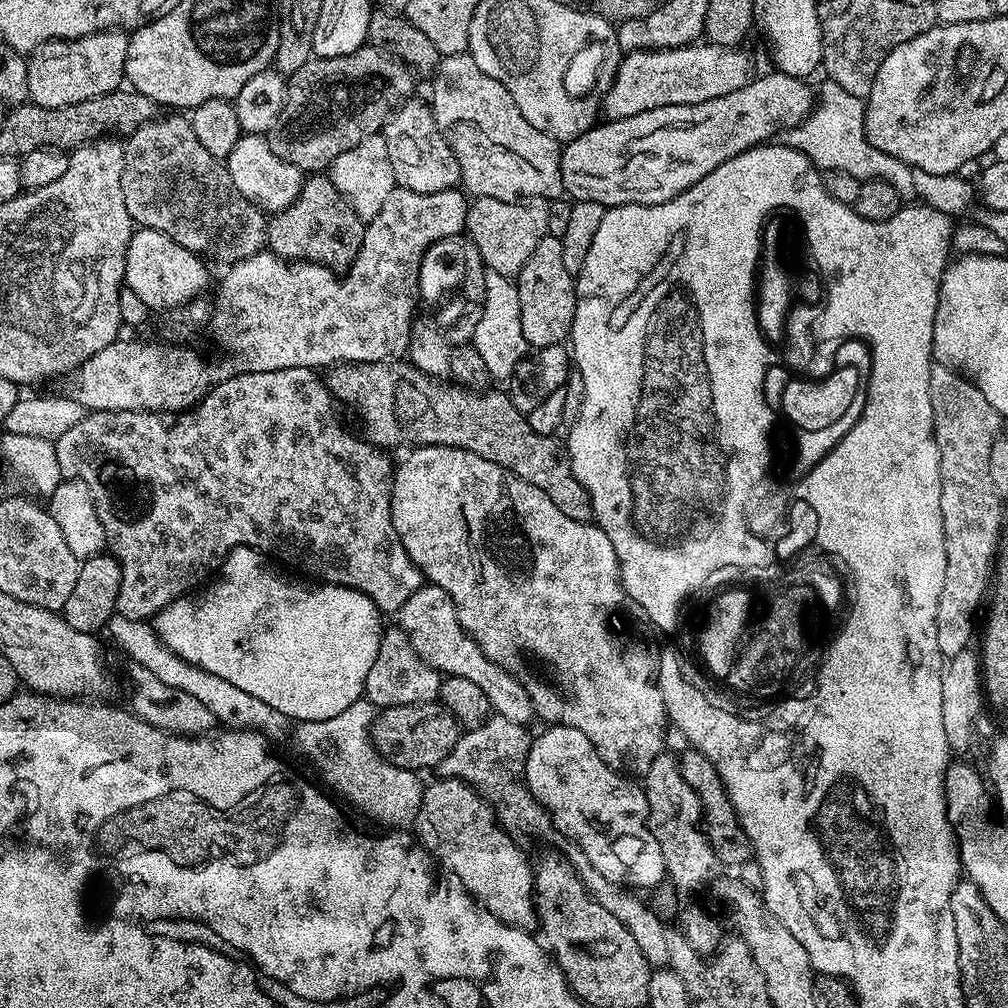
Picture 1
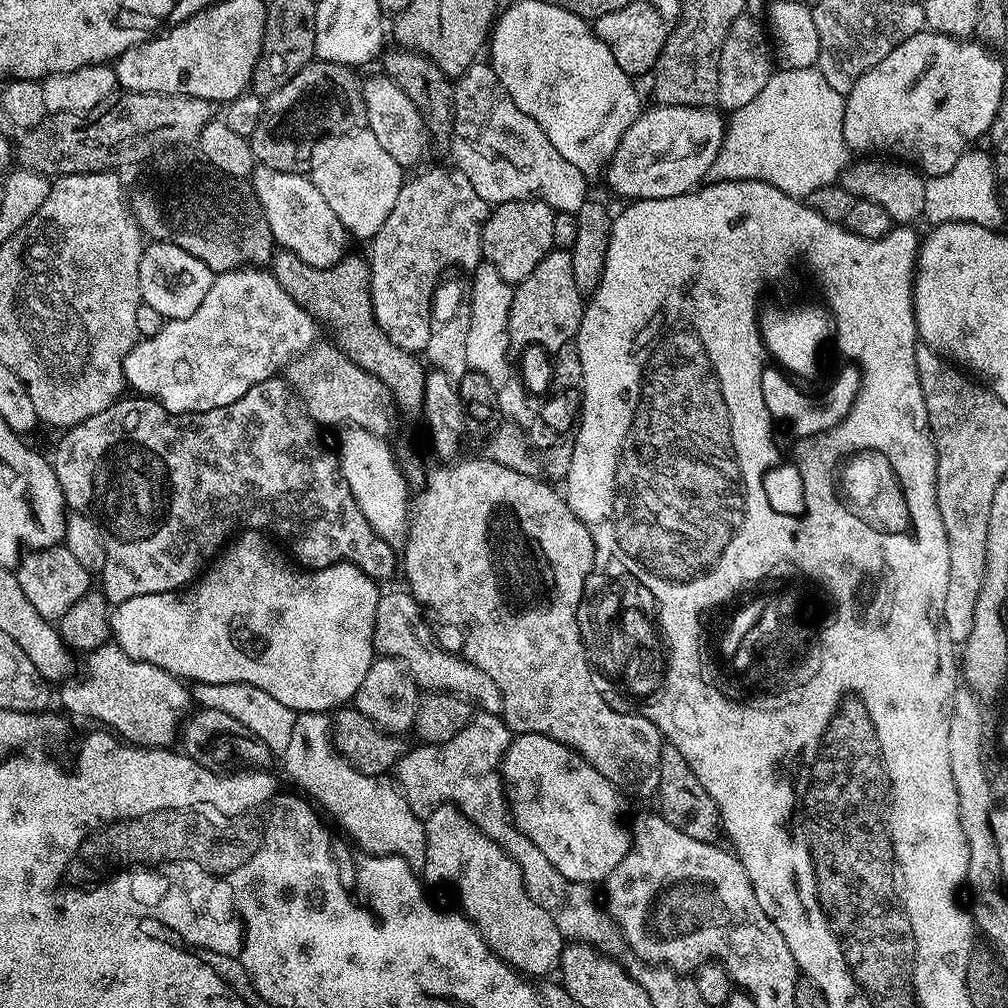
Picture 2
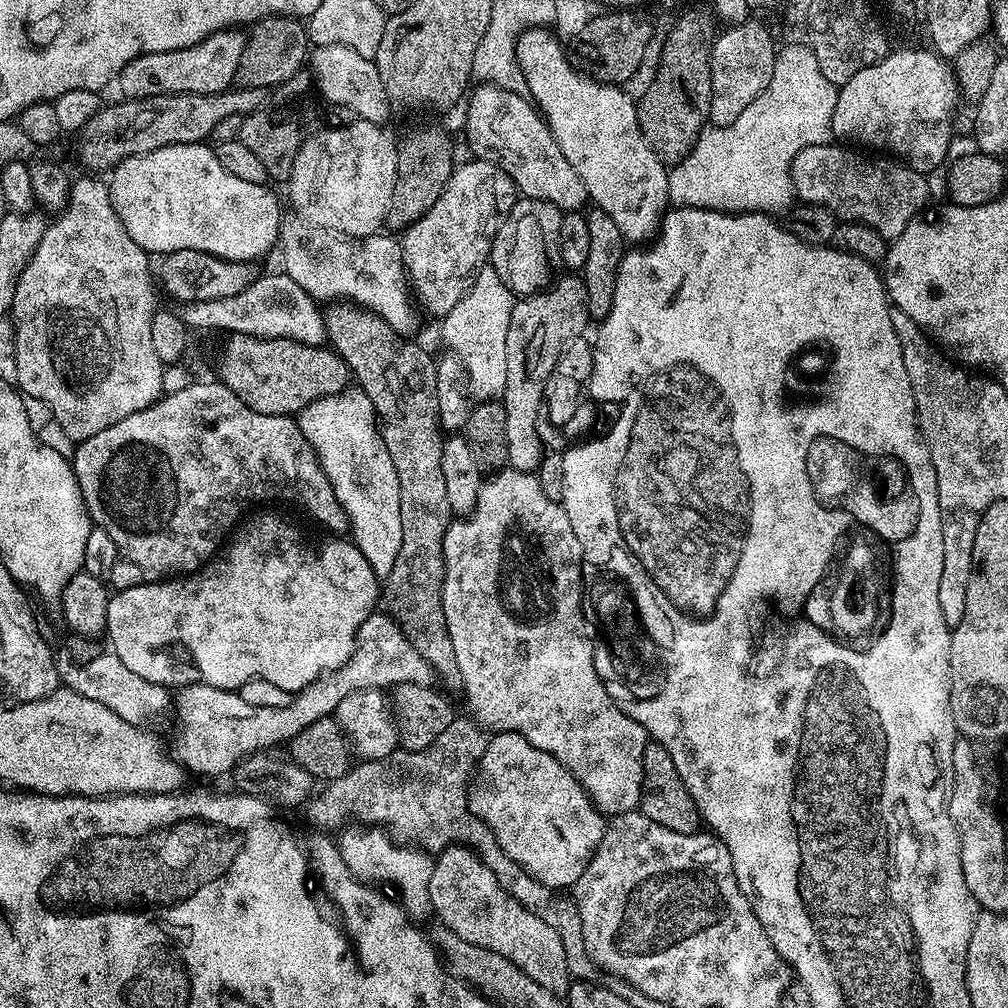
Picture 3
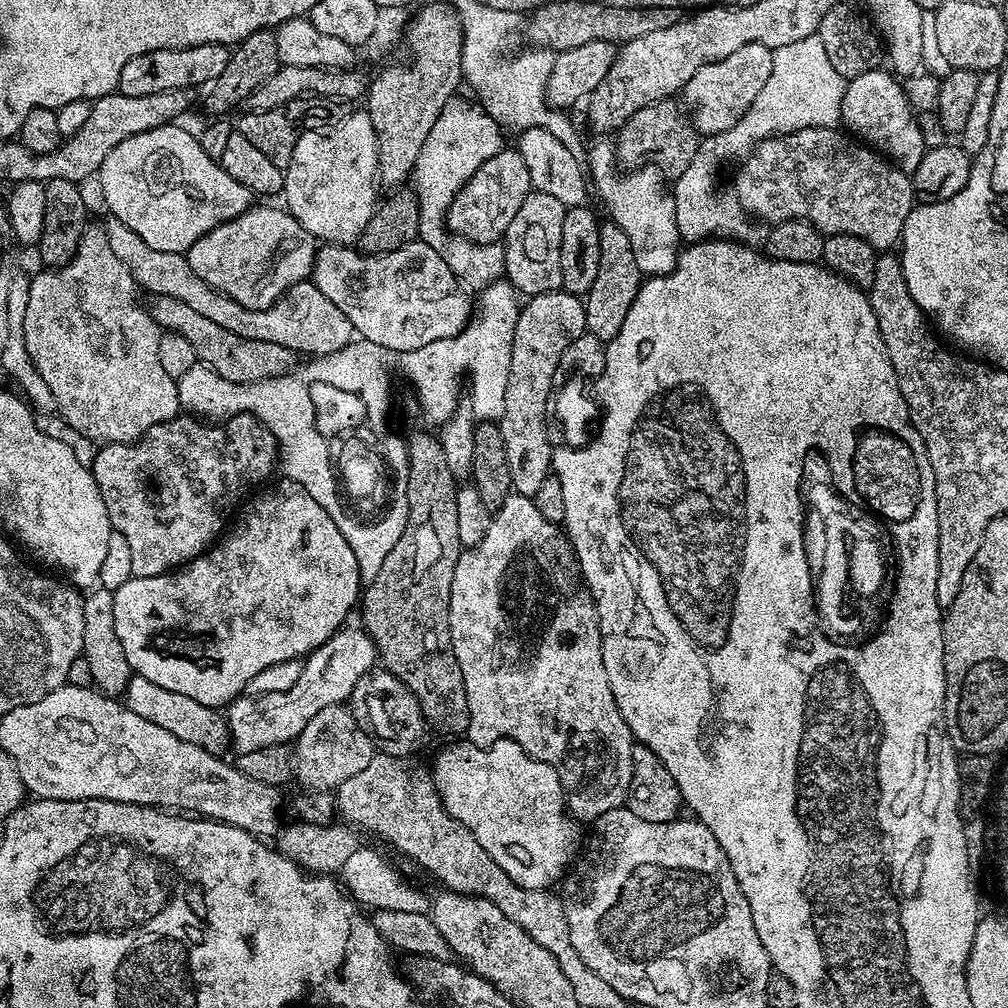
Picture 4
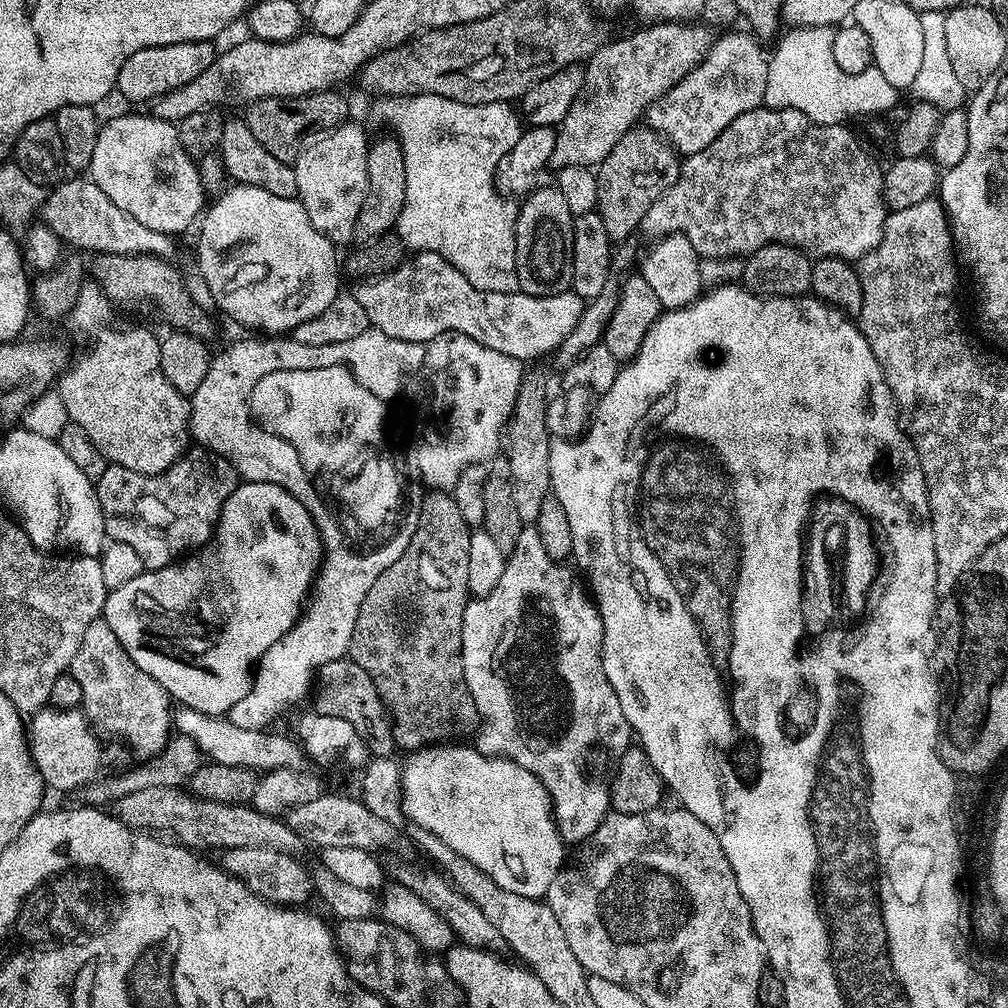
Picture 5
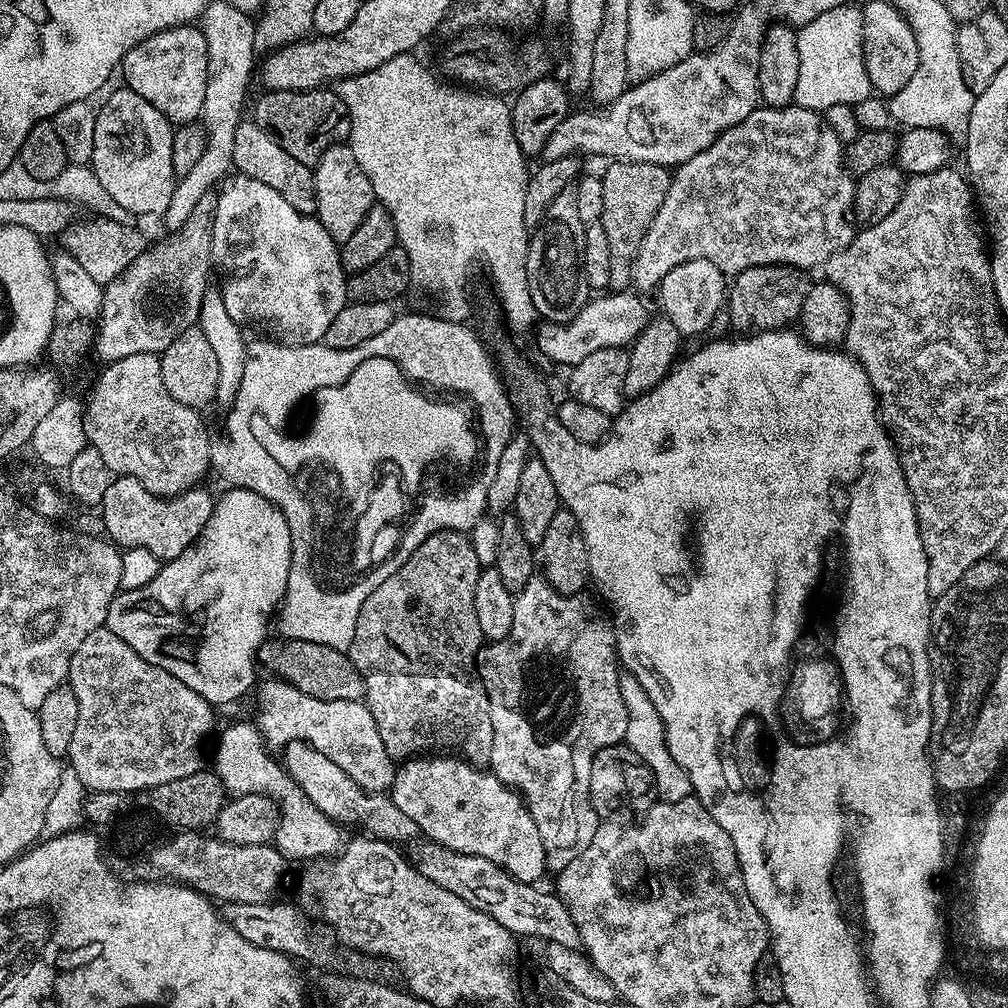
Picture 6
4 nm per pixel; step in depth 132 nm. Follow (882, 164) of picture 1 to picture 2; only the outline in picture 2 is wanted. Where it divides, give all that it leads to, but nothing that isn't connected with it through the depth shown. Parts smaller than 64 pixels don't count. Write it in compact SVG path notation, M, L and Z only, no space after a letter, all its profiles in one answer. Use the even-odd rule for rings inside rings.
M781 67L773 71L770 82L762 86L761 92L727 117L724 141L718 158L714 158L711 179L761 180L797 198L807 198L814 190L837 183L850 163L850 149L842 134L845 99L845 93L834 90L834 86L822 78L819 67Z

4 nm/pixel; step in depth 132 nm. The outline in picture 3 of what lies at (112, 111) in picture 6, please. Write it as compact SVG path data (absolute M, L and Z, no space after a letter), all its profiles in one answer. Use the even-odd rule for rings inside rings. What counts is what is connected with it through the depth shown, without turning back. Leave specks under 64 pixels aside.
M204 142L199 144L164 144L161 148L155 148L144 154L134 154L120 164L117 164L110 172L112 180L109 179L107 181L108 193L112 199L114 210L122 222L122 226L126 226L126 234L130 234L130 238L134 238L134 242L138 242L138 246L142 246L142 250L149 254L155 254L155 252L167 254L169 252L177 252L178 250L198 250L199 252L206 252L211 256L217 256L223 260L256 262L259 256L264 256L271 248L273 251L277 247L282 219L280 200L268 189L269 185L267 183L255 184L254 182L242 182L242 178L237 178L235 174L227 172L222 166L222 162L218 162L215 151L211 147L207 148L208 146Z

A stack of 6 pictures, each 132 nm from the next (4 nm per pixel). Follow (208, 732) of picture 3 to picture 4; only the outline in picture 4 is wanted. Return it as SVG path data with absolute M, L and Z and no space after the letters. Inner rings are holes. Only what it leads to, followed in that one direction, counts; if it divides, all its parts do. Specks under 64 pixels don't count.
M341 627L340 631L333 634L322 646L313 648L308 653L298 674L298 682L294 682L294 686L290 686L290 690L265 696L244 694L227 705L228 735L231 747L233 749L236 747L237 753L262 750L266 746L288 744L295 741L296 737L302 734L302 730L306 730L306 722L310 722L310 718L314 718L314 714L318 714L318 710L322 710L322 706L344 704L351 697L354 686L358 686L358 678L362 678L362 674L372 671L378 657L376 643L368 637L368 633L364 631L363 627L348 627Z

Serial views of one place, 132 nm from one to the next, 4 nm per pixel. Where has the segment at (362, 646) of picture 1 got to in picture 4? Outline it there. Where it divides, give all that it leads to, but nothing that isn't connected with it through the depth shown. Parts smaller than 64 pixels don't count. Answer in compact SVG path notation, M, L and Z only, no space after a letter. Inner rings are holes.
M280 478L273 488L265 487L248 505L243 505L244 513L236 525L233 523L217 539L216 543L183 565L182 570L163 572L160 576L133 576L122 587L112 593L114 598L114 630L118 634L118 642L122 642L122 650L126 654L126 662L132 667L133 673L142 678L150 678L154 686L162 686L165 690L175 690L177 694L186 694L194 698L194 702L202 702L202 706L223 709L232 703L247 689L254 674L262 674L275 664L284 664L288 660L300 660L307 657L313 648L322 646L333 634L340 631L348 611L357 607L362 596L362 581L358 570L358 558L354 558L354 550L350 550L350 542L342 538L342 530L334 526L334 518L306 494L306 490L298 482L287 478Z

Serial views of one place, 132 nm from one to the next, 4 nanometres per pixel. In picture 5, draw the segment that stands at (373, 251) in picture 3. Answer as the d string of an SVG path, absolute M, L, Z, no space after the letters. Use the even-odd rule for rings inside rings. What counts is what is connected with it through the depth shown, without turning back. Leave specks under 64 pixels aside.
M433 252L409 255L390 274L376 276L372 280L361 280L355 287L354 294L358 302L362 302L362 310L366 310L369 325L382 334L390 334L390 338L420 342L441 336L443 332L457 332L490 350L498 350L498 354L506 354L521 362L536 360L539 356L554 351L579 326L586 308L585 300L571 290L557 296L531 296L519 290L483 292L466 282L463 274L453 264L446 262L446 258Z

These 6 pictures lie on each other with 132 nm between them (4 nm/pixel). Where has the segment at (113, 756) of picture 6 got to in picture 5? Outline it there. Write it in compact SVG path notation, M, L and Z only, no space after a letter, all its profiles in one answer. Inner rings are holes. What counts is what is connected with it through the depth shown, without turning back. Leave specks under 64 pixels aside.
M102 618L86 626L70 674L82 686L82 711L101 737L121 736L140 758L155 758L165 750L174 732L174 701L146 670L134 666L130 654L114 638L114 630Z

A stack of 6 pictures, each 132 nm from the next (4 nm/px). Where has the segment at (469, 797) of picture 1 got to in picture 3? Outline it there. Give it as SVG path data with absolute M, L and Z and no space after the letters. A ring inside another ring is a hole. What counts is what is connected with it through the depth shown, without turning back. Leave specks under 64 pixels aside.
M449 844L435 857L430 874L430 898L435 915L439 923L454 930L462 938L475 940L482 946L502 954L502 958L510 958L514 966L522 966L530 978L534 978L546 990L557 994L568 991L570 977L566 962L566 946L562 946L562 938L558 938L558 930L554 926L546 926L538 914L534 914L518 902L518 898L511 896L500 884L500 880L472 848L462 844Z

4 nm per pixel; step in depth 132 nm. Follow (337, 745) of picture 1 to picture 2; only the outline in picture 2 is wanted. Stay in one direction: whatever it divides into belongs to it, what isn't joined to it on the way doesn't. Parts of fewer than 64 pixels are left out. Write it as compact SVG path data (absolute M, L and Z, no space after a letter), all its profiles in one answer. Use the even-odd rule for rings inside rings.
M325 713L296 715L294 731L282 760L289 778L297 784L295 787L311 797L325 813L328 811L349 832L351 843L360 851L371 852L373 856L400 856L412 869L423 869L426 862L424 820L416 817L417 809L408 803L407 795L399 787L383 784L383 779L354 770L340 756L334 743L333 721Z

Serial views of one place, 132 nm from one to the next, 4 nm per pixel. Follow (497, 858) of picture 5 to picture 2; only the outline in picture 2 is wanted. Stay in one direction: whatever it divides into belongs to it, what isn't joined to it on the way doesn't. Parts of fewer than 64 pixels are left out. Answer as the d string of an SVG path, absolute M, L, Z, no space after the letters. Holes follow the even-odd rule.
M522 732L513 735L510 746L504 751L504 759L500 761L500 774L504 777L504 786L508 797L508 807L512 820L546 854L547 860L558 871L574 882L582 882L593 886L606 880L609 873L626 858L630 843L630 828L620 821L620 796L616 785L611 784L586 758L582 758L572 748L562 742L554 742L554 738L546 738L542 734Z

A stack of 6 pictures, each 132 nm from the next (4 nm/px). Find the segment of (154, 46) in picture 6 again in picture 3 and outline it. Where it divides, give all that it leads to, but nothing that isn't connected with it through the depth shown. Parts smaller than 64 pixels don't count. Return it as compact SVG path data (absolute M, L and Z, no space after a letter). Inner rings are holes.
M226 28L210 34L194 46L182 50L142 54L134 58L121 70L118 85L125 97L141 100L147 96L169 96L170 94L214 94L233 87L236 71L242 62L245 33L236 28Z

